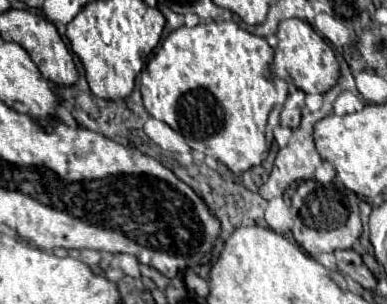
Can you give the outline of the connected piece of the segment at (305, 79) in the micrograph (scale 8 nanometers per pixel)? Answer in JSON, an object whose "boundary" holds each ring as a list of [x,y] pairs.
{"boundary":[[[299,18],[281,20],[277,28],[277,40],[279,44],[275,48],[275,62],[273,62],[275,76],[287,80],[287,74],[289,74],[293,84],[307,94],[313,94],[313,92],[325,94],[329,88],[337,84],[339,64],[335,60],[335,54],[327,46],[327,42],[313,30],[309,22],[299,20]]]}

